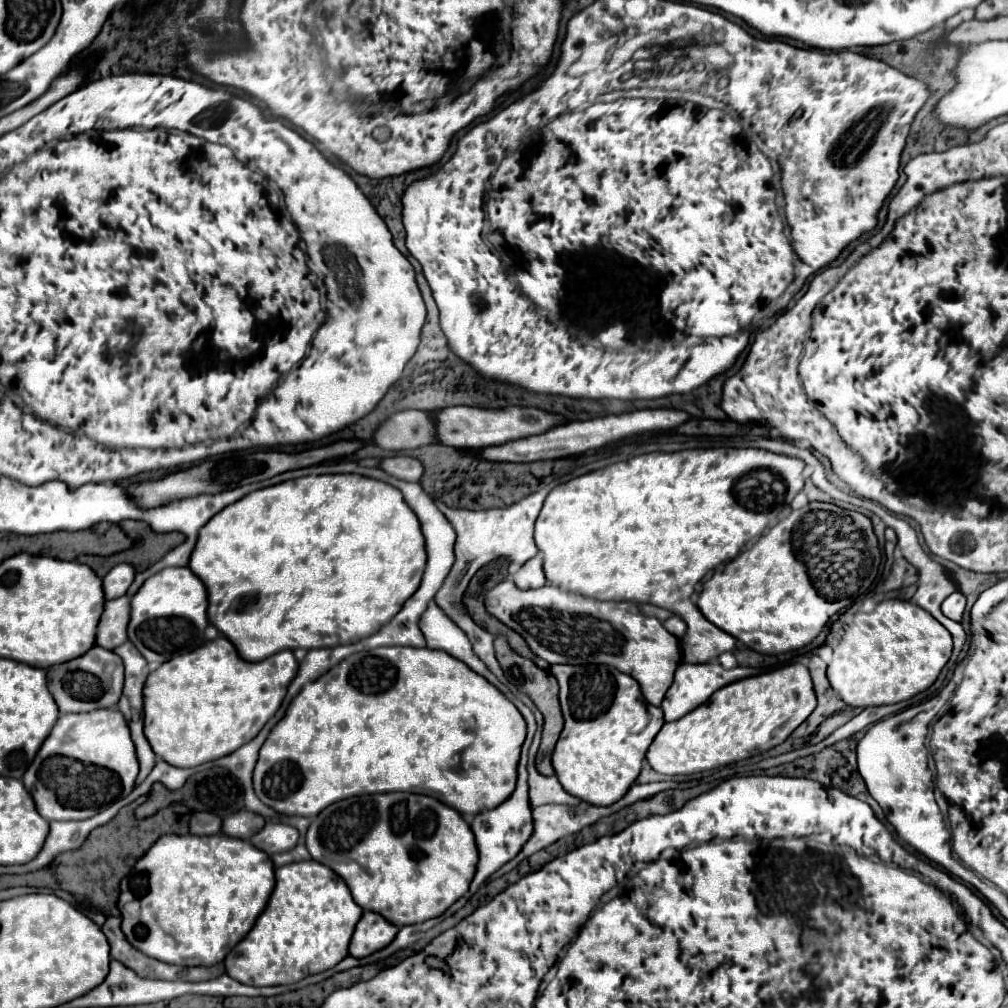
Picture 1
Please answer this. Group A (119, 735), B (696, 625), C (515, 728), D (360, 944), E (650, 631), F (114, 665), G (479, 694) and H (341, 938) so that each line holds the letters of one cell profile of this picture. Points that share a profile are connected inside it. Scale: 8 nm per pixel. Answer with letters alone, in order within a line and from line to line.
A
B
C G
D
E
F
H

